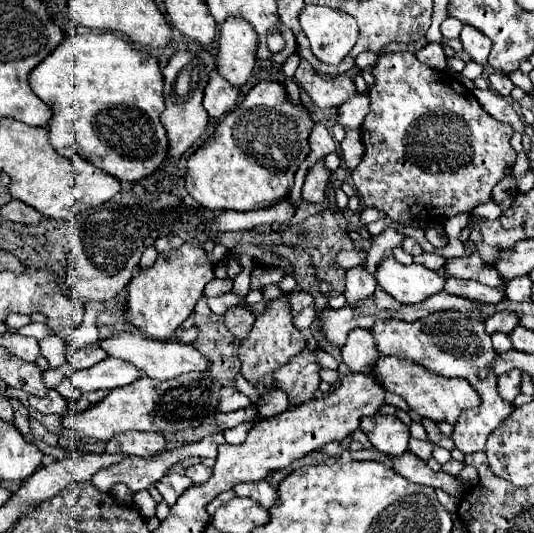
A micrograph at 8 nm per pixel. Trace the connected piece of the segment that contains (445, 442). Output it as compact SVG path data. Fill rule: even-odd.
M422 420L422 424L424 424L424 428L426 428L426 432L428 432L428 438L430 438L432 444L442 446L442 448L446 448L446 450L452 450L452 448L454 448L454 442L452 442L450 438L446 438L446 436L440 434L436 422L432 422L432 420Z

